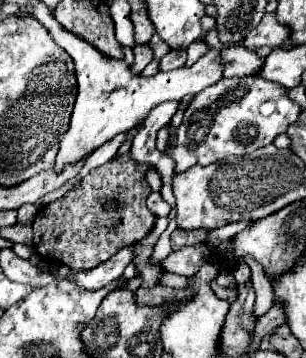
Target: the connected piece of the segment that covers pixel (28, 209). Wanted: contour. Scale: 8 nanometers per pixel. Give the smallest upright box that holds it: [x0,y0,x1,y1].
[18,204,38,224]

